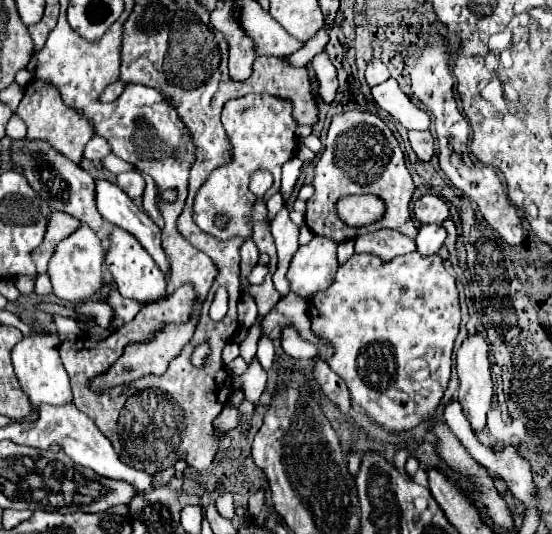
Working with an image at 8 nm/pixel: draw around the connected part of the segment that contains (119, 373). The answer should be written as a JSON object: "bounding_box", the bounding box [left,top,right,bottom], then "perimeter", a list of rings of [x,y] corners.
{"bounding_box":[92,314,196,390],"perimeter":[[[196,314],[190,322],[186,324],[168,324],[162,332],[158,332],[154,336],[152,342],[148,344],[130,344],[124,352],[124,356],[104,374],[104,376],[98,376],[92,386],[96,390],[102,390],[102,388],[108,388],[108,386],[114,386],[114,384],[120,384],[120,382],[130,382],[130,380],[136,380],[136,378],[142,378],[144,374],[164,374],[164,370],[168,368],[168,362],[172,358],[176,358],[176,354],[180,354],[182,346],[190,340],[192,332],[194,332],[194,326],[196,326]]]}

